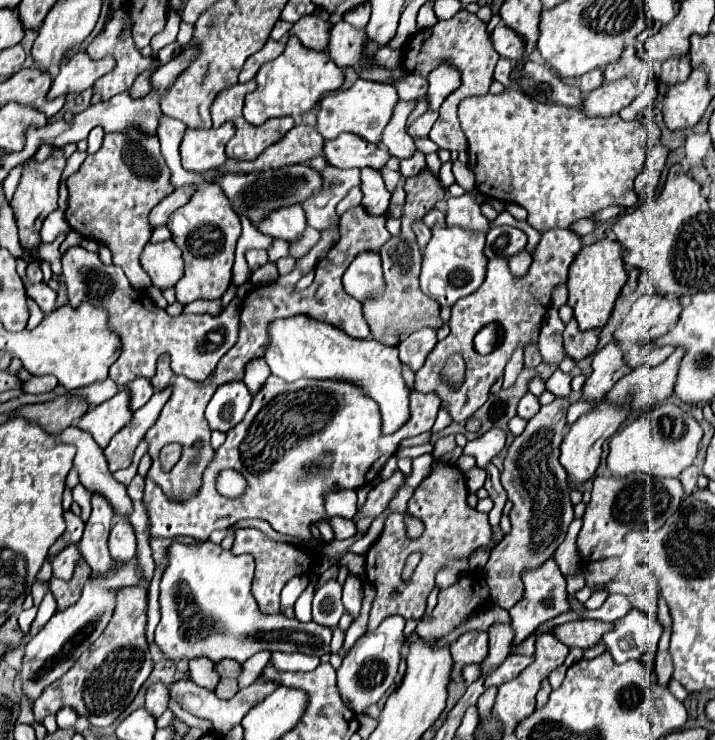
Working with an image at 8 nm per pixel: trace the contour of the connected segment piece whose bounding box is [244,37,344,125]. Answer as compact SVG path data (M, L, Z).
M290 37L284 53L276 61L268 61L260 67L256 75L258 89L246 95L244 117L252 125L262 125L272 117L302 115L308 113L324 95L338 91L344 83L342 69L330 59L326 51L314 51L300 43L300 39Z

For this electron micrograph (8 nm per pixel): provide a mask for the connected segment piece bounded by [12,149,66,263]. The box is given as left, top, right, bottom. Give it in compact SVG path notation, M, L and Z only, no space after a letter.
M58 149L50 159L46 159L44 163L30 161L30 163L24 165L22 179L20 179L18 189L16 189L14 197L12 197L12 211L14 211L14 215L16 215L20 245L22 245L22 249L24 249L24 261L26 261L26 263L36 261L36 259L34 259L34 253L36 253L38 245L42 243L42 241L40 241L42 221L48 217L48 213L52 213L52 211L58 209L58 183L60 183L60 177L62 177L64 167L66 167L66 157L62 155L60 149Z

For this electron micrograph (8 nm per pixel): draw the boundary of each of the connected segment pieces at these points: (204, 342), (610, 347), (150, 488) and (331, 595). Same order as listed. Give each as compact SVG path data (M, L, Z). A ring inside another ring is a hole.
M80 245L70 247L62 255L62 275L68 287L68 299L72 305L88 301L96 307L108 311L110 327L120 335L122 353L116 359L116 365L110 367L110 379L124 387L136 377L152 377L156 361L160 355L170 353L172 371L194 381L204 381L218 365L222 355L234 347L238 341L240 325L240 299L232 299L230 305L220 315L178 315L170 317L164 309L156 307L154 301L146 295L146 301L140 301L140 291L130 287L124 271L116 265L104 265L98 253L86 251Z
M608 343L604 349L594 353L592 369L592 375L584 383L584 401L600 401L620 377L630 373L630 367L624 363L622 351L616 343Z
M402 363L402 377L406 381L406 387L410 391L410 419L400 427L396 433L384 435L382 433L382 415L378 409L378 403L362 393L362 389L350 381L338 381L338 379L324 379L324 381L294 381L286 383L284 379L270 375L262 389L254 395L252 405L246 413L246 417L228 431L228 437L224 445L216 451L214 461L204 471L204 485L198 495L190 497L188 501L180 505L172 505L172 501L166 499L162 489L146 479L144 497L142 503L150 517L150 535L152 537L178 537L178 535L190 535L194 539L208 539L214 529L224 529L228 525L234 525L238 519L264 519L268 521L276 531L284 535L294 537L310 537L310 523L316 523L318 519L324 519L324 491L332 487L350 487L358 489L366 483L370 483L380 469L384 467L386 459L390 459L400 441L406 437L414 437L418 433L430 431L436 419L436 413L440 409L440 397L436 393L422 393L414 387L416 371L412 371L406 363ZM224 469L236 469L248 479L248 487L244 495L238 499L222 497L216 491L216 479Z
M328 581L320 585L314 593L314 603L312 603L312 621L326 625L326 627L336 627L344 607L342 607L342 585L336 581Z

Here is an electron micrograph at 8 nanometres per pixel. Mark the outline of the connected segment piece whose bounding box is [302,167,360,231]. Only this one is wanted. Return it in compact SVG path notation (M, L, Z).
M326 167L322 171L324 175L324 187L318 195L312 195L308 203L302 205L306 211L306 219L310 227L316 227L318 231L326 229L338 229L340 217L336 213L336 205L346 197L346 193L360 185L360 169L336 169Z

